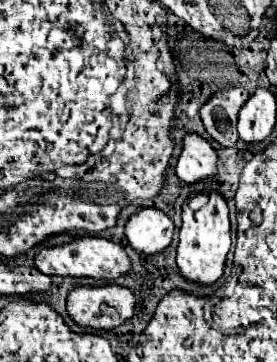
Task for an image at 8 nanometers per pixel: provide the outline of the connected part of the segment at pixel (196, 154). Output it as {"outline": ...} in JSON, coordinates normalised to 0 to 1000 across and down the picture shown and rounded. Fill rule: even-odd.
{"outline":[[[679,370],[664,381],[657,425],[635,453],[635,481],[664,508],[751,503],[787,481],[787,425],[780,414],[715,370]]]}

